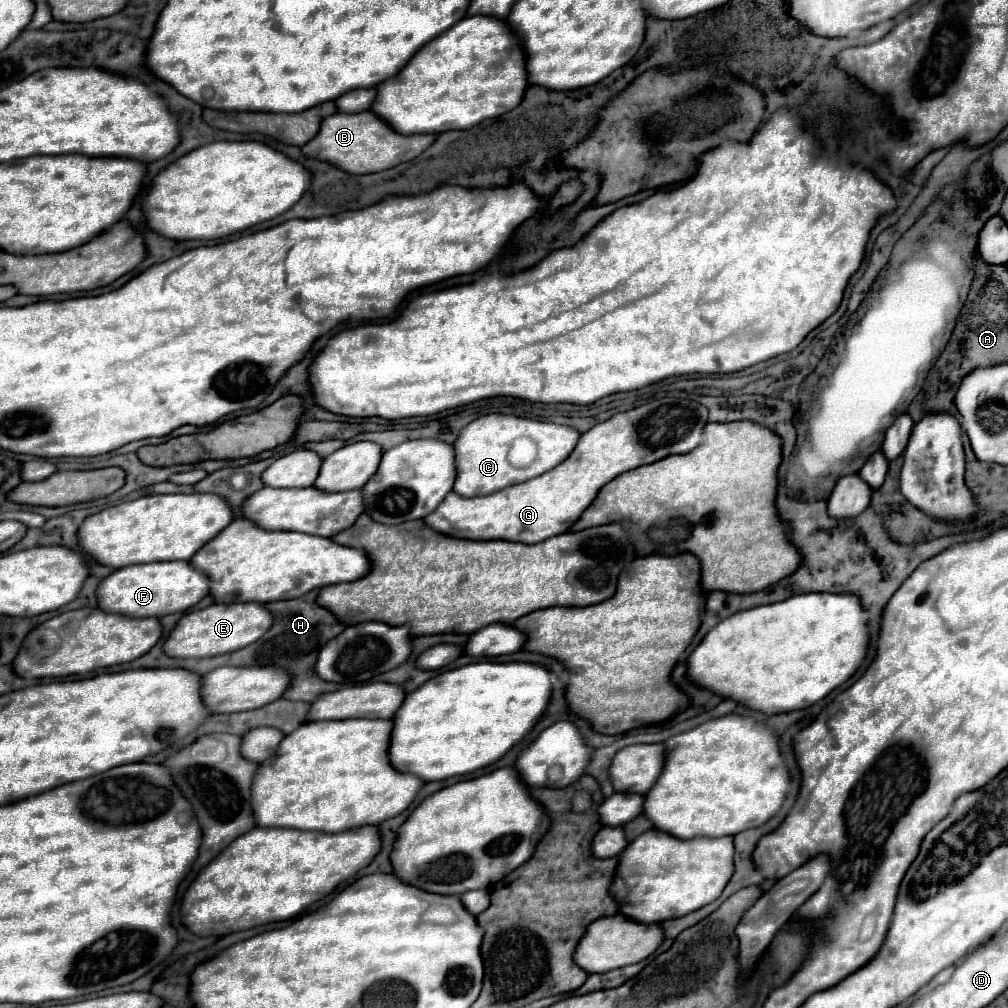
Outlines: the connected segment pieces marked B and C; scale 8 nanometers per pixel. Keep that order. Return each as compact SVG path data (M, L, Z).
M371 111L353 115L335 113L321 121L319 133L303 147L303 155L333 163L341 171L353 175L365 175L385 171L389 167L395 167L397 163L415 159L417 155L421 155L421 151L425 151L425 147L429 147L429 143L433 143L435 137L437 135L399 135Z
M485 415L461 429L455 449L457 477L453 491L461 497L489 495L503 487L529 481L569 457L579 433L565 425L541 423L513 415Z

